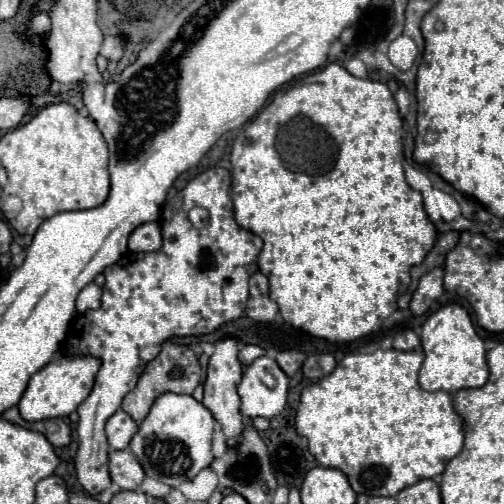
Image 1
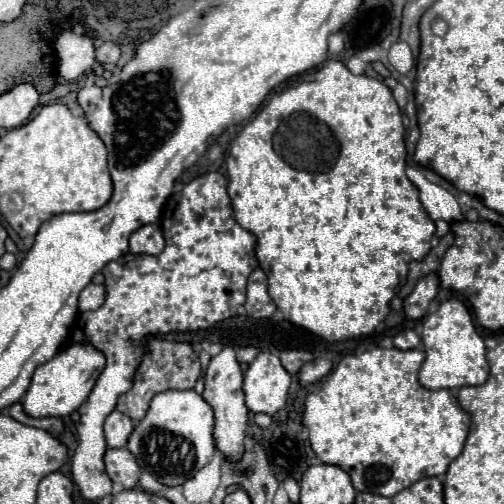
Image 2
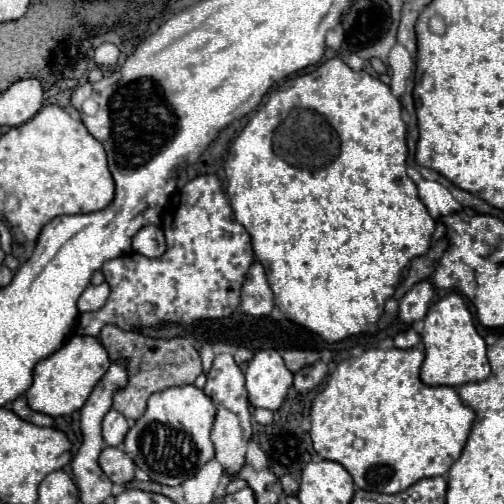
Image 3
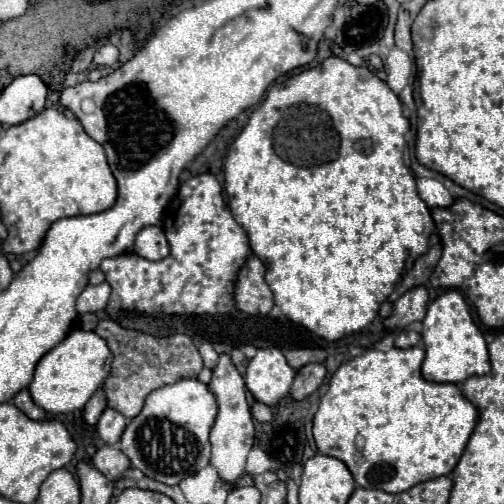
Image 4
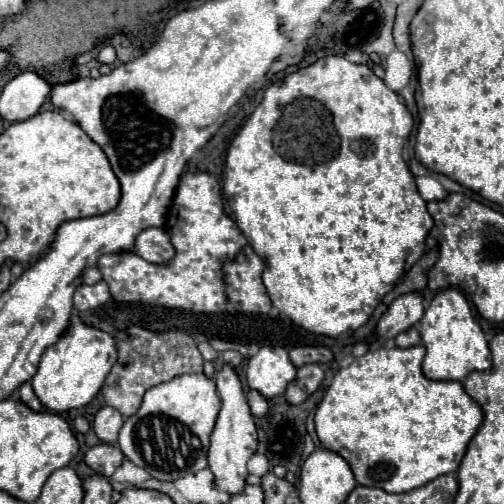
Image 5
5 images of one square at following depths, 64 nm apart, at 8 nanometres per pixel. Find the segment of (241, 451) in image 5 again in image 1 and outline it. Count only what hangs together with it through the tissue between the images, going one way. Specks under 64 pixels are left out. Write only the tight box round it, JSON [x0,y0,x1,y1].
[202,338,244,446]

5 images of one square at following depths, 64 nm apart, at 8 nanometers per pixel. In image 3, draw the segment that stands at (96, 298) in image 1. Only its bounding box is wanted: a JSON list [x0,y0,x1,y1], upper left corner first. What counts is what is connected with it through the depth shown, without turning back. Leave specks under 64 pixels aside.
[78,282,110,312]

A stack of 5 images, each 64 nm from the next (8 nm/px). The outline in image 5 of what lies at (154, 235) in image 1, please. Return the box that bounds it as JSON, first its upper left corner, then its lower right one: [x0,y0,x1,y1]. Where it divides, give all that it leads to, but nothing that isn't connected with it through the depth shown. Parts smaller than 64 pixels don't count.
[136,227,174,264]

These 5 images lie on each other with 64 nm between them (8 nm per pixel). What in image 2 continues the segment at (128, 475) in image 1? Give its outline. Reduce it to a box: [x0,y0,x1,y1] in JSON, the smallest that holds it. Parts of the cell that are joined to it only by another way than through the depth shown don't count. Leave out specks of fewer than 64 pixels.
[104,448,140,488]

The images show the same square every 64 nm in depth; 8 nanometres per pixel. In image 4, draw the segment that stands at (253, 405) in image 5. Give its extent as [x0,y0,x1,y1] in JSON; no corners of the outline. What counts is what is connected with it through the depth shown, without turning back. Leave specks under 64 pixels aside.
[252,402,272,422]

